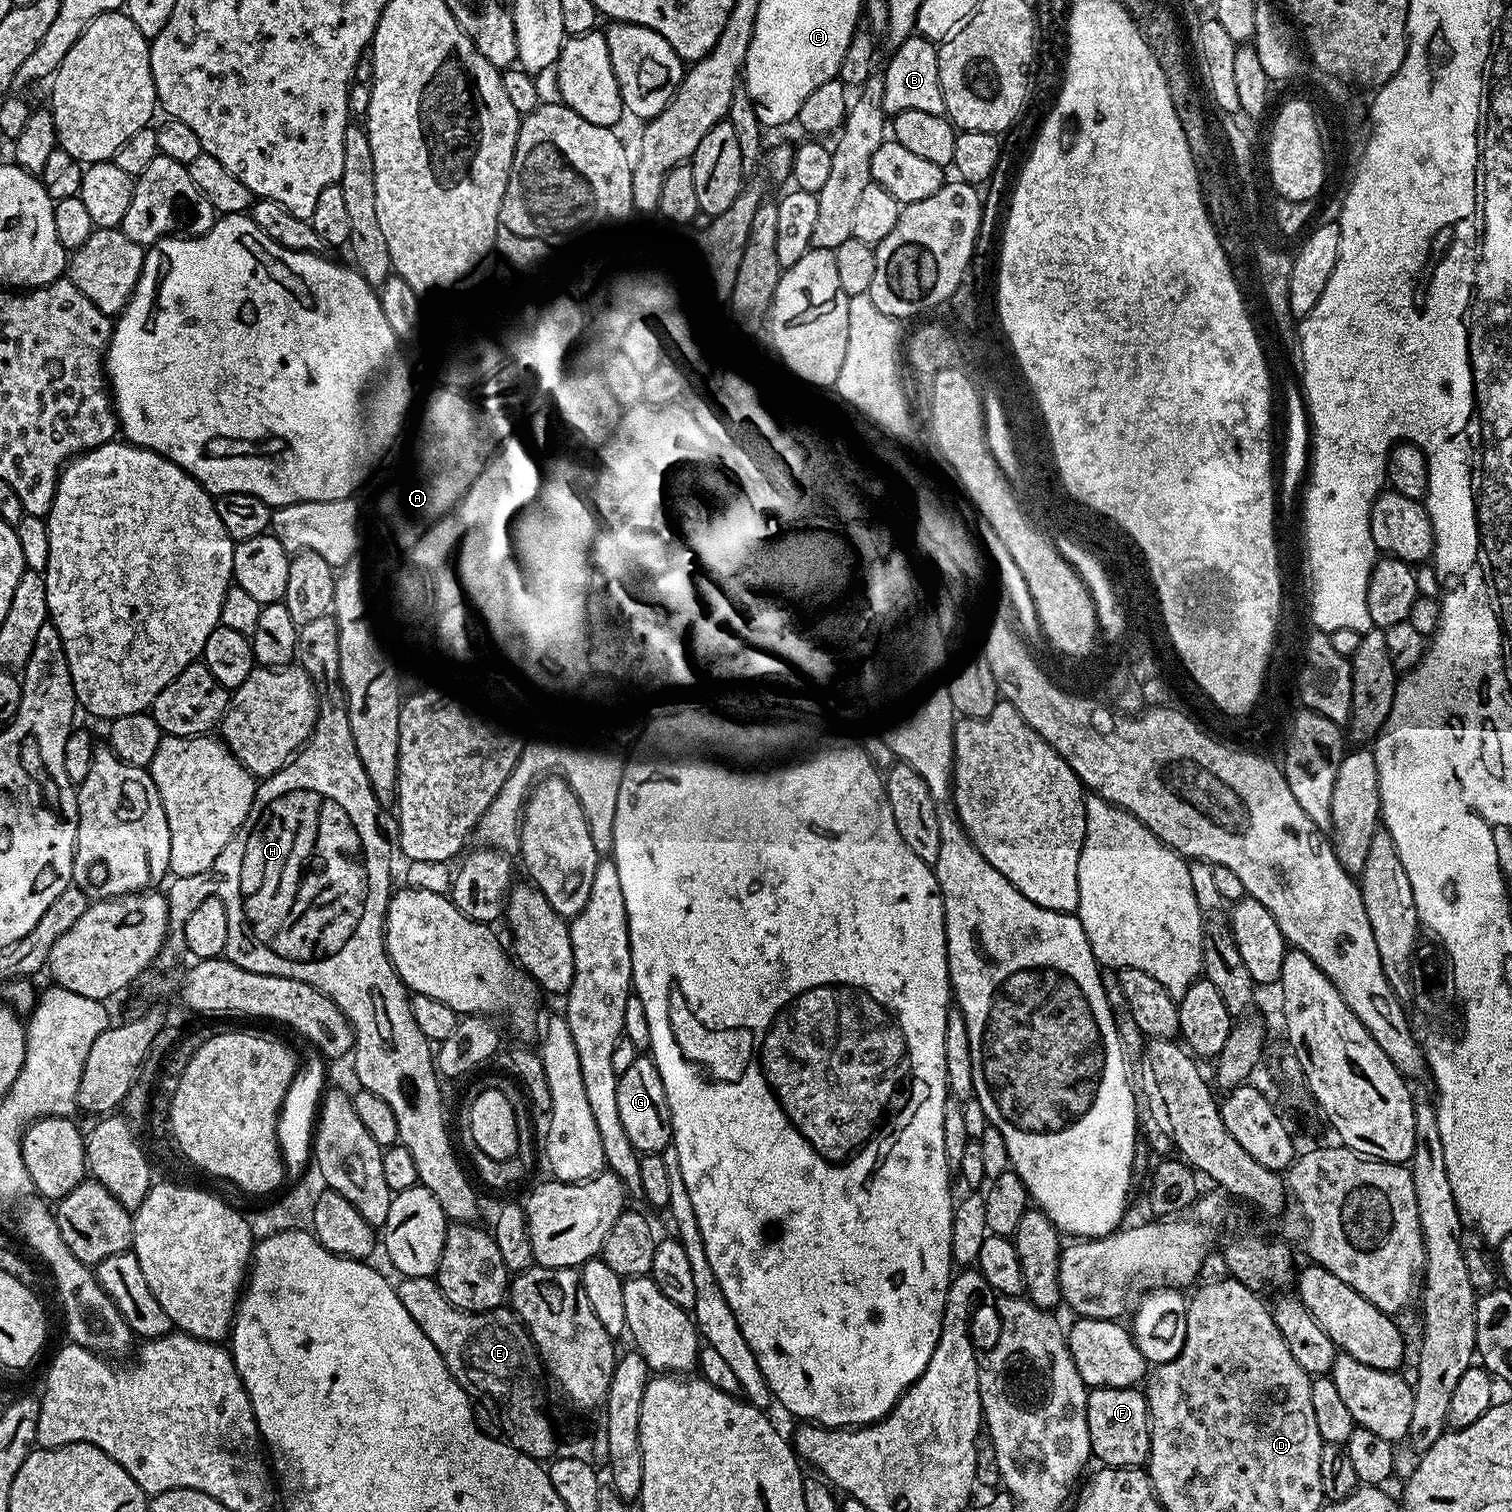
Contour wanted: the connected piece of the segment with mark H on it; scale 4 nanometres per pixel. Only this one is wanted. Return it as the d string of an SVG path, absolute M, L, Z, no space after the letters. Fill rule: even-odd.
M321 703L318 708L316 724L312 735L308 737L303 748L293 755L292 759L277 770L273 776L261 779L256 786L256 797L250 806L250 814L246 814L246 822L232 835L230 842L218 854L214 865L216 879L216 895L226 906L226 946L223 955L234 966L266 976L281 976L294 978L298 982L306 982L311 988L317 988L323 996L329 996L338 1006L338 1010L348 1019L354 1037L354 1057L356 1056L356 1076L360 1079L359 1087L366 1092L378 1094L390 1110L394 1110L394 1118L398 1122L399 1143L410 1150L410 1158L414 1158L414 1166L418 1170L418 1181L442 1206L445 1217L452 1222L472 1222L476 1216L476 1192L460 1165L454 1140L448 1137L448 1124L444 1121L444 1100L440 1097L440 1084L434 1063L433 1045L418 1030L418 1022L414 1022L412 1001L409 989L405 988L396 973L396 967L388 958L388 950L384 942L384 921L388 914L388 902L392 885L392 848L386 837L380 833L380 824L376 821L378 801L372 792L372 784L368 781L366 770L358 758L358 750L354 746L354 734L350 730L347 707L336 704Z

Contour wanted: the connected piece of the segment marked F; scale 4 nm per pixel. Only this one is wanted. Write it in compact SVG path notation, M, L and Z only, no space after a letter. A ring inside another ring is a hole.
M1139 1387L1134 1388L1093 1388L1088 1394L1088 1429L1090 1430L1090 1446L1092 1455L1105 1468L1138 1468L1147 1465L1148 1452L1152 1449L1152 1430L1148 1418L1148 1398Z

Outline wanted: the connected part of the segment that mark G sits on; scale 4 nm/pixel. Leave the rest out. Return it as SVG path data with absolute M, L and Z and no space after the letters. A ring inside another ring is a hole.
M637 1055L636 1061L618 1077L618 1118L626 1130L626 1138L641 1154L660 1154L672 1144L672 1115L666 1102L666 1090L651 1055Z

